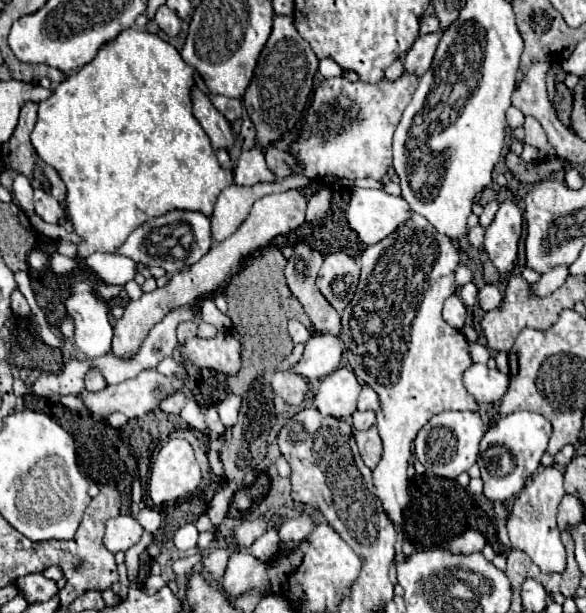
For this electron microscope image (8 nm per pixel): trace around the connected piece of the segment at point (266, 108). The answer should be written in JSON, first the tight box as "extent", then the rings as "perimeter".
{"extent":[244,17,318,151],"perimeter":[[[274,17],[274,27],[268,43],[264,45],[260,59],[254,69],[254,81],[246,89],[244,107],[248,111],[250,121],[256,127],[256,149],[266,151],[274,141],[294,129],[300,119],[302,109],[306,107],[308,95],[312,91],[312,79],[318,71],[318,57],[310,49],[310,45],[298,35],[292,17]]]}

